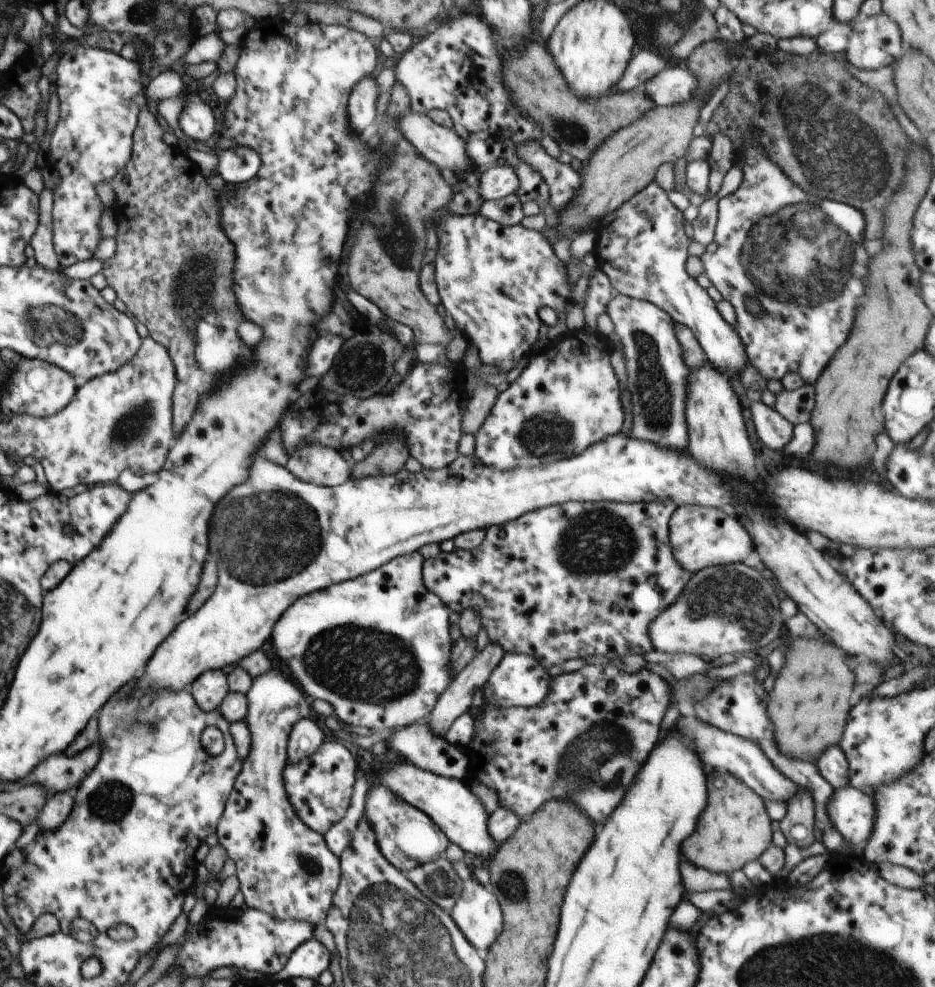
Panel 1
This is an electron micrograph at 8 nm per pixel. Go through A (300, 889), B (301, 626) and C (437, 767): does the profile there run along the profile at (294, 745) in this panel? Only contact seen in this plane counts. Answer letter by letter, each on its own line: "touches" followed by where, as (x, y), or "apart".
A: touches (289, 735)
B: apart
C: apart

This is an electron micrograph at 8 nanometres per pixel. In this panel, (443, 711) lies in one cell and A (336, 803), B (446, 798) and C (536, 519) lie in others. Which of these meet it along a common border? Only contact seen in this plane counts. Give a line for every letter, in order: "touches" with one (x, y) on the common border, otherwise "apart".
A: apart
B: apart
C: touches (499, 645)

